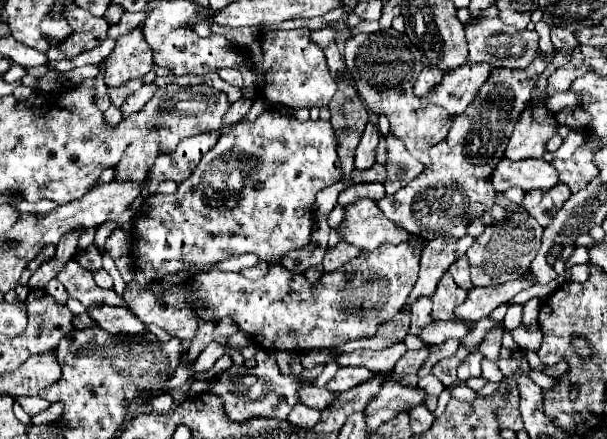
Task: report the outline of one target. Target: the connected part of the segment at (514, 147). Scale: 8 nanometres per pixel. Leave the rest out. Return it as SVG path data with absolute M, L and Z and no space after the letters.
M542 105L528 107L526 111L520 113L514 125L512 137L518 137L518 139L510 141L506 149L506 157L510 159L541 158L546 143L556 133L558 133L558 123L548 111L542 109Z

